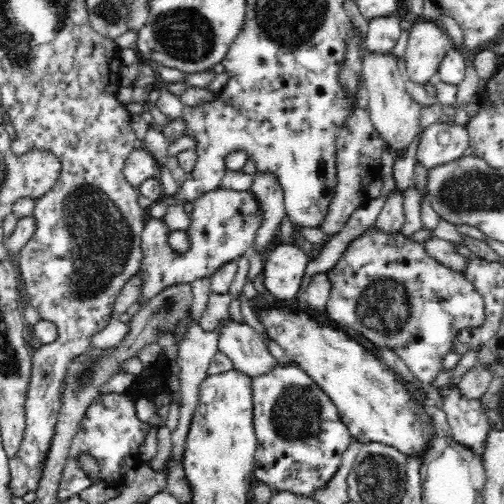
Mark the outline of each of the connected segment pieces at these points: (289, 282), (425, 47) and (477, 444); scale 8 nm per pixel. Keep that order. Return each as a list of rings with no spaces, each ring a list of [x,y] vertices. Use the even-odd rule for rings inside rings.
[[[277,241],[264,255],[265,288],[277,302],[293,303],[309,258],[295,244]]]
[[[434,21],[416,22],[409,30],[405,50],[405,79],[428,84],[438,77],[438,67],[454,42]]]
[[[442,387],[439,390],[443,411],[447,415],[451,438],[466,446],[481,460],[488,446],[491,425],[479,399],[464,399],[458,387]]]

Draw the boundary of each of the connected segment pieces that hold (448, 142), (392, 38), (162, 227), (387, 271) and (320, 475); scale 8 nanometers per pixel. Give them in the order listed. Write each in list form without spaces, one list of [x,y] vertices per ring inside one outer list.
[[[445,120],[431,124],[420,132],[414,161],[425,169],[448,164],[463,156],[470,146],[467,127],[449,125]]]
[[[384,16],[384,18],[369,20],[368,30],[364,35],[364,46],[367,51],[380,55],[392,55],[392,50],[402,32],[400,19],[395,16]]]
[[[216,189],[200,196],[193,202],[193,211],[189,214],[192,226],[188,228],[190,250],[180,254],[168,246],[168,235],[171,230],[163,219],[147,217],[141,233],[141,247],[143,259],[143,283],[139,302],[146,302],[148,298],[156,296],[172,286],[184,282],[194,282],[196,278],[208,277],[214,274],[223,264],[238,260],[249,255],[258,230],[262,226],[263,210],[258,199],[251,190]]]
[[[374,228],[355,238],[327,272],[332,290],[325,304],[325,314],[343,328],[356,330],[376,346],[389,346],[404,361],[414,378],[430,384],[440,371],[442,361],[451,351],[454,334],[462,328],[481,327],[486,320],[485,302],[476,287],[462,275],[430,257],[424,245],[401,232],[385,234]]]
[[[278,362],[274,369],[262,376],[253,378],[254,429],[258,439],[255,454],[253,479],[255,484],[264,483],[272,494],[290,494],[311,497],[316,490],[324,490],[334,474],[345,463],[345,451],[354,442],[347,427],[340,419],[336,405],[330,397],[310,380],[310,376],[300,367]]]

